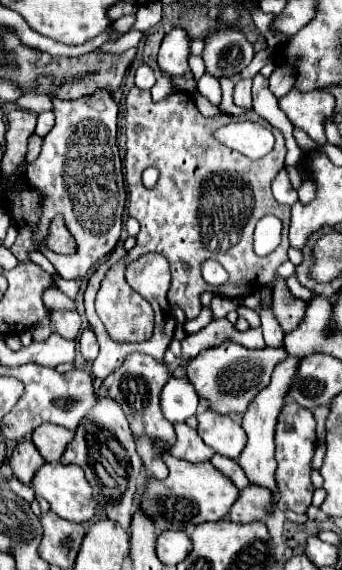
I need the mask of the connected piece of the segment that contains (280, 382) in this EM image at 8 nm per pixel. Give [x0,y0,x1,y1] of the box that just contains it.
[240,355,300,495]

